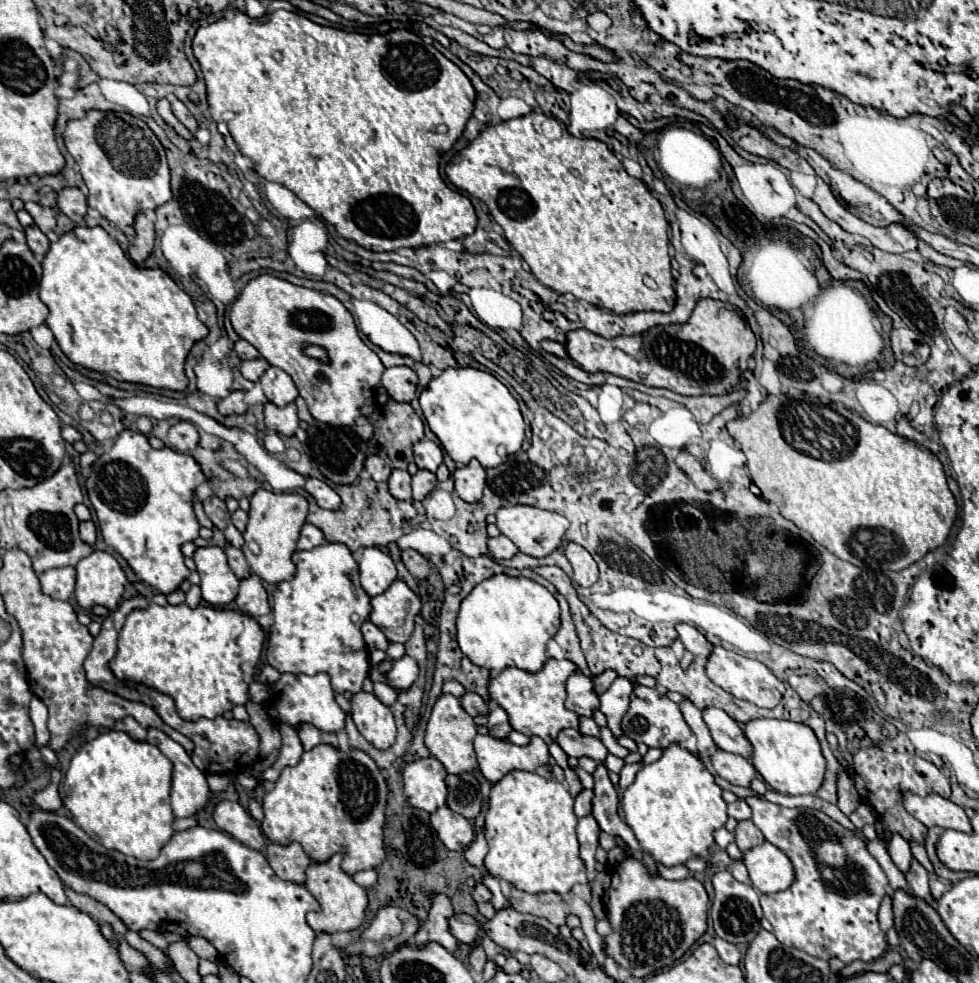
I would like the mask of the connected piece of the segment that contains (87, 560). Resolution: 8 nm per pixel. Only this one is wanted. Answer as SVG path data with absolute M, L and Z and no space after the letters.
M95 550L89 556L81 558L75 570L75 598L79 606L93 608L95 604L101 604L109 610L115 610L119 606L119 600L125 592L127 576L113 554Z

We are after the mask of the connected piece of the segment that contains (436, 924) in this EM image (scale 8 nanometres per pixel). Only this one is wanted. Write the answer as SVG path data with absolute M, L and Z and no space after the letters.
M435 892L435 894L429 896L429 902L431 902L429 916L419 926L417 934L411 938L411 944L423 946L427 942L439 942L443 948L453 952L457 948L457 940L455 940L455 936L451 934L451 928L449 928L449 918L453 916L451 898L447 894Z

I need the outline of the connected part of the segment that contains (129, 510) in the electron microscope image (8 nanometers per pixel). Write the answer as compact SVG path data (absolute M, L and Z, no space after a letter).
M123 430L115 438L113 446L103 456L97 458L89 478L85 480L87 494L95 508L103 540L129 562L129 566L143 582L161 590L161 594L173 592L189 576L189 568L183 562L181 544L195 540L199 536L199 522L193 512L191 494L203 482L205 476L199 470L199 464L191 456L179 454L167 446L155 450L147 442L145 434L131 430Z

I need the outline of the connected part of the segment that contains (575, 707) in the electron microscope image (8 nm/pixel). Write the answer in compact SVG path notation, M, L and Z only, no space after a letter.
M575 672L571 674L571 678L567 680L567 700L565 706L573 712L577 712L579 716L587 716L593 718L595 710L599 708L599 696L595 692L593 686L593 678Z

